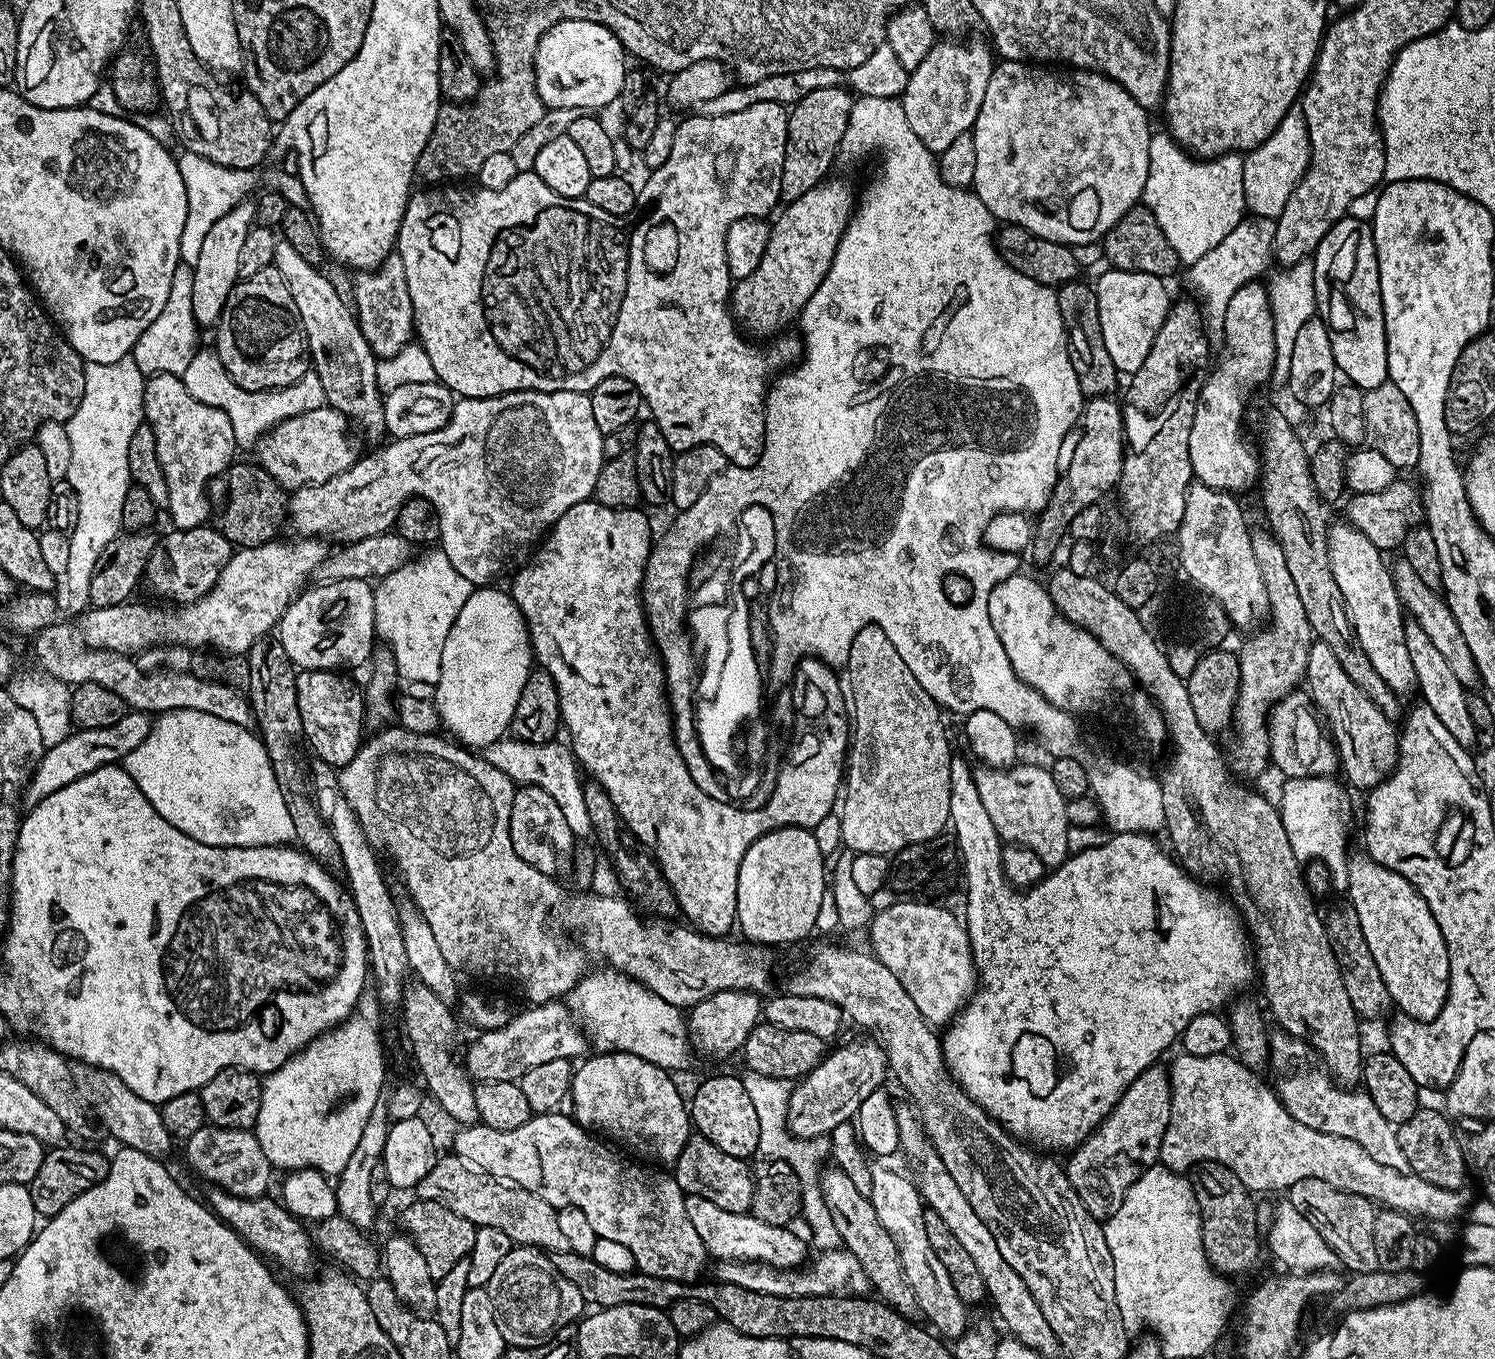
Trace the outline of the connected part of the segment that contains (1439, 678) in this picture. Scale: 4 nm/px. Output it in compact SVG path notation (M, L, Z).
M1405 623L1404 641L1406 650L1410 650L1410 662L1414 665L1416 688L1418 693L1420 692L1419 699L1428 704L1430 710L1434 710L1434 714L1438 714L1438 722L1442 722L1442 726L1446 726L1446 730L1450 730L1450 734L1454 734L1454 739L1463 748L1471 749L1477 743L1476 727L1474 718L1470 718L1470 710L1466 706L1466 698L1469 693L1466 691L1465 684L1458 682L1454 670L1450 670L1446 658L1442 658L1442 654L1432 645L1430 638L1426 638L1426 630L1422 630L1420 624Z

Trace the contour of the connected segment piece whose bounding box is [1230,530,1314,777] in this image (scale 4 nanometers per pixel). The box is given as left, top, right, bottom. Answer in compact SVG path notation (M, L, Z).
M1265 530L1265 532L1256 532L1252 538L1252 545L1254 546L1254 558L1258 558L1258 570L1262 570L1262 582L1266 586L1266 598L1268 599L1268 611L1270 613L1270 621L1272 625L1269 626L1265 632L1260 632L1257 636L1252 636L1244 644L1244 649L1239 649L1238 655L1240 657L1240 693L1236 695L1236 704L1232 709L1232 728L1236 737L1232 740L1232 764L1230 760L1230 768L1237 777L1240 776L1260 776L1267 768L1270 768L1270 757L1272 755L1272 734L1270 731L1270 713L1275 709L1276 705L1284 700L1290 693L1297 691L1298 685L1296 684L1305 679L1304 671L1308 665L1308 655L1312 649L1314 643L1314 637L1312 634L1312 627L1310 622L1306 622L1306 610L1302 606L1302 598L1298 598L1298 590L1294 586L1294 578L1290 578L1290 570L1286 568L1286 554L1282 554L1282 546L1277 542L1275 535L1271 531Z

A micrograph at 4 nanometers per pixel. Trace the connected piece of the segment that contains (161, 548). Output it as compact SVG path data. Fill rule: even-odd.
M201 526L198 528L184 528L181 530L169 531L169 536L160 536L154 546L154 554L150 554L148 568L144 572L144 580L160 596L165 596L168 600L177 600L177 605L192 604L195 600L200 600L218 582L218 574L230 562L234 545L221 534L216 528L211 526Z

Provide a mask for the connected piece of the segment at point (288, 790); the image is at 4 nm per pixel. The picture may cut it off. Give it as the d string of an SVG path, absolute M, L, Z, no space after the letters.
M271 635L264 636L246 653L246 659L250 666L250 686L246 693L248 705L252 708L252 718L255 727L258 729L260 741L264 743L266 754L270 758L270 766L274 766L274 778L278 782L278 790L282 790L282 799L286 801L286 810L294 821L295 843L309 856L320 861L325 868L332 870L340 864L340 851L338 842L334 842L334 834L326 826L326 822L318 814L316 804L313 803L310 795L310 784L306 779L306 768L300 765L300 744L302 748L302 714L298 714L298 694L296 693L296 677L298 669L292 659L286 654L282 642Z

